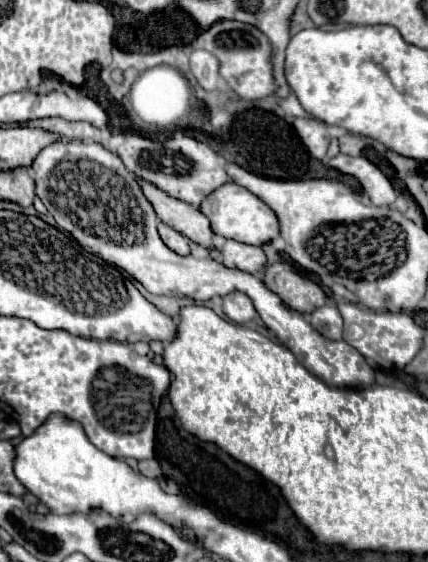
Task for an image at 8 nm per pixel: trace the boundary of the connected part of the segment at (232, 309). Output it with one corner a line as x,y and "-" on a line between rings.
229,293
229,295
225,295
223,297
223,313
227,315
229,321
239,323
239,325
251,321
257,315
253,303
243,293

